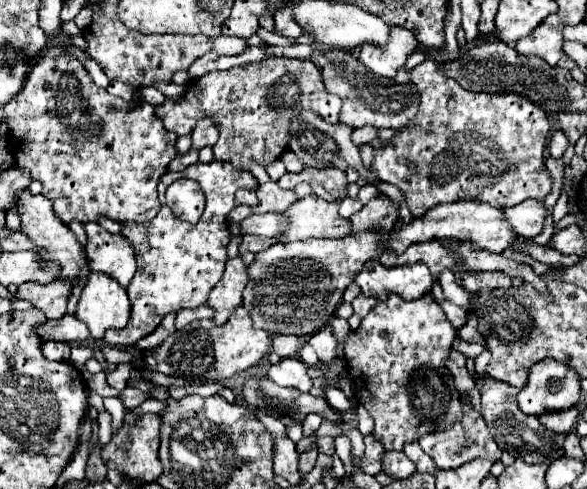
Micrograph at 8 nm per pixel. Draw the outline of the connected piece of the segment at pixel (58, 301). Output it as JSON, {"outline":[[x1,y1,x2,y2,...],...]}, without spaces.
{"outline":[[53,281,47,285,41,283,23,283,17,289,19,299,31,301,39,311,47,315,47,319,59,319,67,313,67,299,71,295,73,285,65,285,65,281]]}

